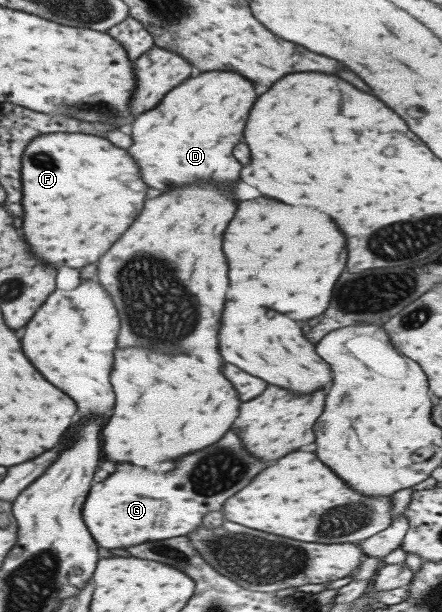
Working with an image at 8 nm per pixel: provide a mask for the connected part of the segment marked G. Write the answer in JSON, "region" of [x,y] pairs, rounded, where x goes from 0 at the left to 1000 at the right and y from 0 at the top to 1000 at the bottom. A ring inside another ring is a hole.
{"region":[[[516,703],[489,725],[407,745],[407,752],[389,755],[389,765],[380,771],[335,768],[299,758],[258,758],[258,771],[204,797],[186,827],[186,850],[226,895],[276,895],[276,892],[285,895],[335,882],[419,876],[455,859],[457,845],[466,837],[498,835],[502,820],[516,810],[552,797],[566,788],[566,781],[575,781],[597,765],[602,758],[566,745],[548,732],[543,716],[525,703]]]}

